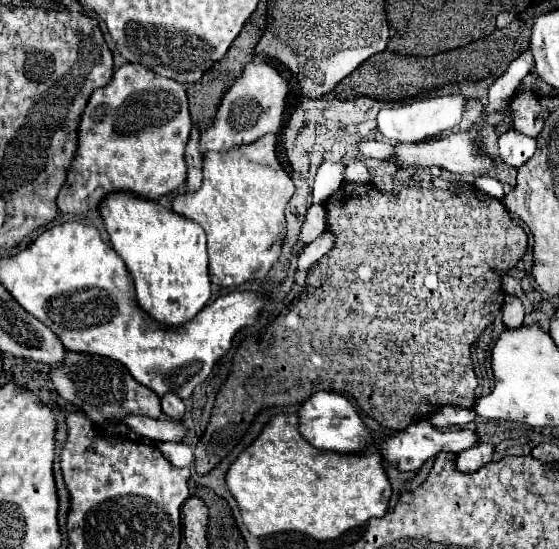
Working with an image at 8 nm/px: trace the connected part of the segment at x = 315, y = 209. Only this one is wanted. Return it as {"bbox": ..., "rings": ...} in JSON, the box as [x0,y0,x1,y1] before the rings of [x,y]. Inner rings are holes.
{"bbox":[299,205,327,243],"rings":[[[311,205],[307,209],[305,215],[305,223],[301,227],[301,235],[299,241],[301,243],[311,243],[315,241],[315,237],[319,237],[327,227],[327,219],[325,219],[325,207],[323,205]]]}

